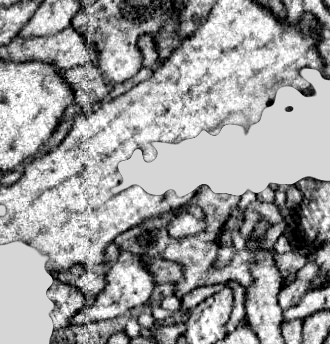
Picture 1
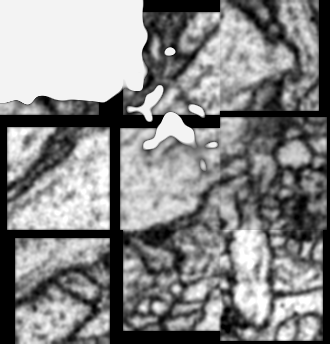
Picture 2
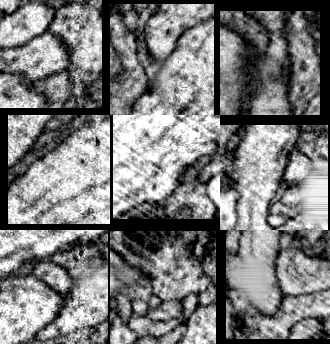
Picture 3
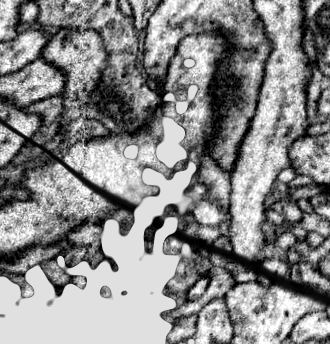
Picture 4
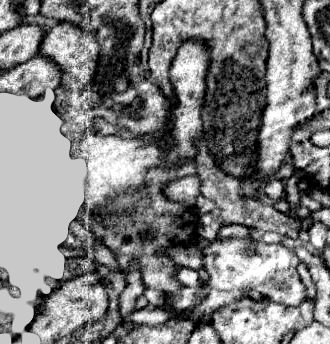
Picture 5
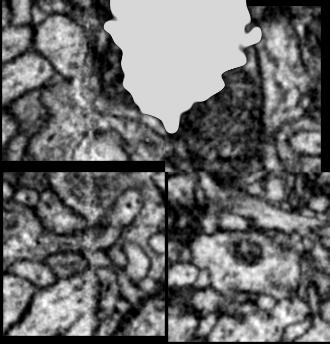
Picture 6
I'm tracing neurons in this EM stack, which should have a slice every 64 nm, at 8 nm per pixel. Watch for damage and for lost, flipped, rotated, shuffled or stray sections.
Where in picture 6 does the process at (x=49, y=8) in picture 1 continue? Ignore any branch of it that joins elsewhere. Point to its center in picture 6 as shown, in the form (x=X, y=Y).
(x=9, y=44)

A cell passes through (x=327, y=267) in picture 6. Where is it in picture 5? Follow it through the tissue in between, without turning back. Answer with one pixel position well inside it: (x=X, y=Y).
(x=318, y=231)

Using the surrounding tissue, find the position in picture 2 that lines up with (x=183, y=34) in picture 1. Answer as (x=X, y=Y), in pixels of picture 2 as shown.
(x=196, y=45)

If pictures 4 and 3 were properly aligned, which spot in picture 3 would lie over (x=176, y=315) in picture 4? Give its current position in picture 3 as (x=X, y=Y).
(x=167, y=324)

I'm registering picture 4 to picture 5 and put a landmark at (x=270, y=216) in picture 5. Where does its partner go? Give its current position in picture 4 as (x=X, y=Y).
(x=265, y=225)

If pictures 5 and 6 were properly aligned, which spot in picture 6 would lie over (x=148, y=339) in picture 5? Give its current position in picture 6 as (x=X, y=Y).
(x=151, y=330)

